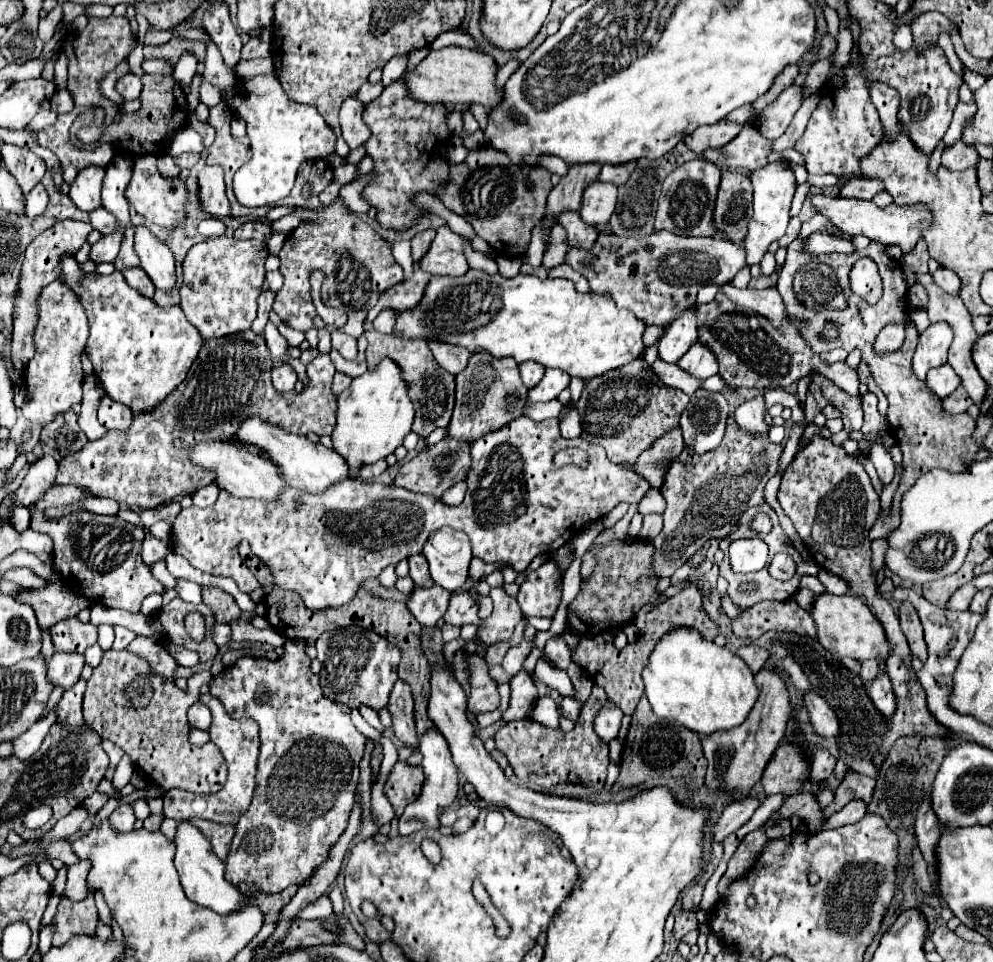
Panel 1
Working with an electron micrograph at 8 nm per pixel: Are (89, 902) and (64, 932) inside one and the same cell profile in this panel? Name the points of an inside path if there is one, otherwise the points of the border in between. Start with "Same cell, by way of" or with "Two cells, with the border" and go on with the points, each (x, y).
Same cell, by way of (75, 917)

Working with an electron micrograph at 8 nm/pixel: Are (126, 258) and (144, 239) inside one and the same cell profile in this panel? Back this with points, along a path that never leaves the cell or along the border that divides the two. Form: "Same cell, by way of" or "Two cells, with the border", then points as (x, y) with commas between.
Two cells, with the border (134, 228), (134, 250), (135, 253), (139, 256), (140, 266)

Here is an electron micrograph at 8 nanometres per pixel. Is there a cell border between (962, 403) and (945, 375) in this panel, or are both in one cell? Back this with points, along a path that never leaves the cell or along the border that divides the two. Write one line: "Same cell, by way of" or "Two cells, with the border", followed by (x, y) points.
Two cells, with the border (942, 400), (945, 397), (951, 395), (951, 393), (953, 393), (953, 391), (955, 391), (957, 387), (961, 386)

